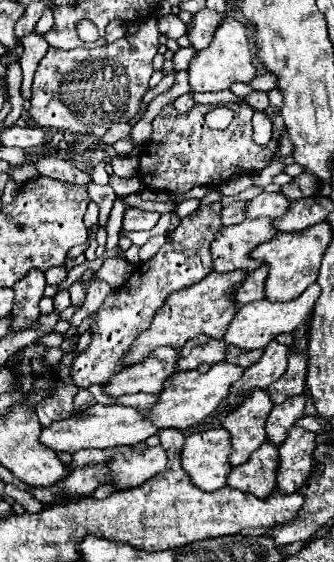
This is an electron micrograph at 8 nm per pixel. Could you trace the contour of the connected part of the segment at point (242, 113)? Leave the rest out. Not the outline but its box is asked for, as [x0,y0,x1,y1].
[139,104,279,194]

